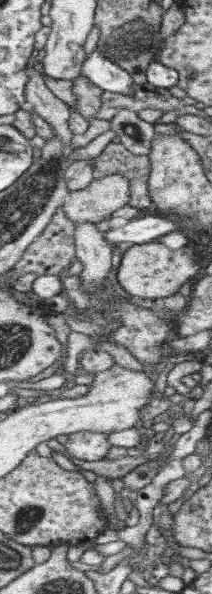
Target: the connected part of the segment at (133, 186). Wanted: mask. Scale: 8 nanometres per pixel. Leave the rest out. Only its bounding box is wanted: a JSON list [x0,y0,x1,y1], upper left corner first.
[93,143,152,210]

